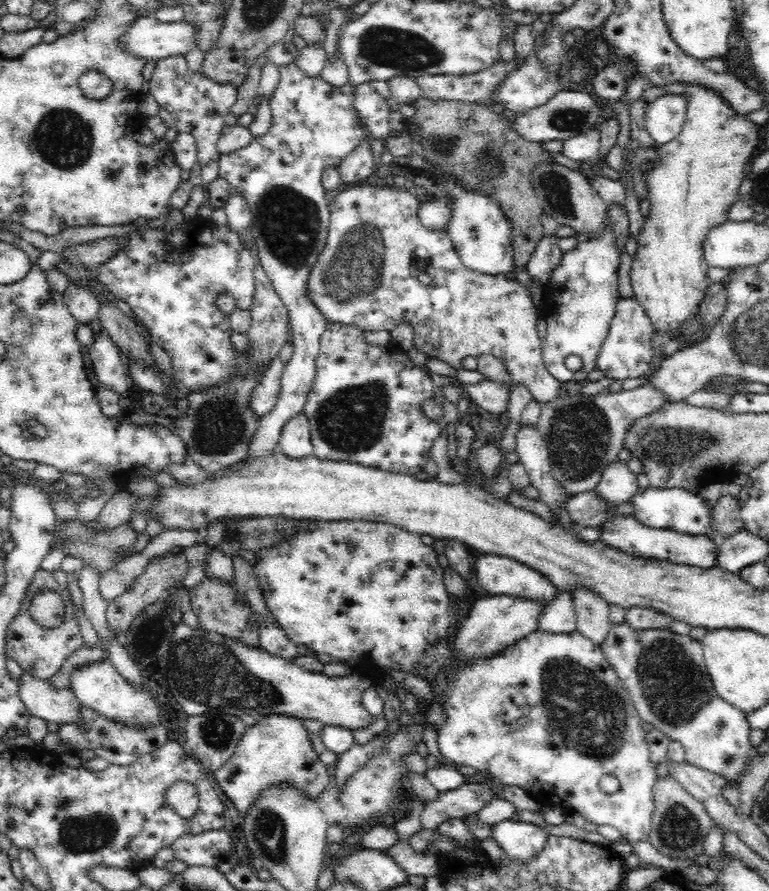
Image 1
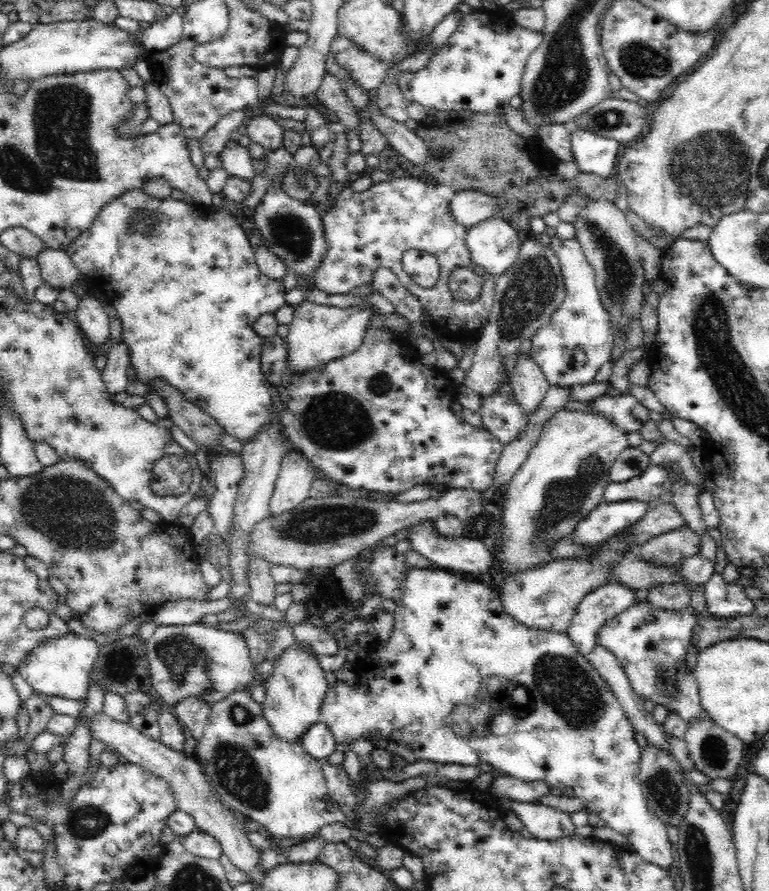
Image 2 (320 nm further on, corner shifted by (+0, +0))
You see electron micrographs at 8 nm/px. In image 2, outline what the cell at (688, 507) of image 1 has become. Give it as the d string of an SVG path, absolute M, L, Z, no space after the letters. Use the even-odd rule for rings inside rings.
M639 500L602 502L580 520L570 535L576 545L591 547L639 522L650 504Z

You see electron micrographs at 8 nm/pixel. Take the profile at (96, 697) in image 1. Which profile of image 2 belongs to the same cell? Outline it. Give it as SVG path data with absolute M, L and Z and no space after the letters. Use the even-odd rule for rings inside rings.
M69 632L68 635L48 640L34 648L33 652L16 666L16 673L35 689L37 694L85 700L88 692L88 674L92 662L99 656L99 646L89 635Z

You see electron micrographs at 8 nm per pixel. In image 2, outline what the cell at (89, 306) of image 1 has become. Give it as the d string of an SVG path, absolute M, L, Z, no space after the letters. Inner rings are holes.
M45 244L44 249L38 250L35 259L40 267L43 282L55 288L71 288L83 278L65 250L52 249Z

